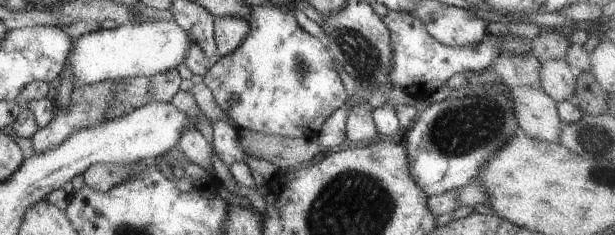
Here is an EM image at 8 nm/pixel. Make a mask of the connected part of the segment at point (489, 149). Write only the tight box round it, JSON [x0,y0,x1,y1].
[403,86,520,197]

